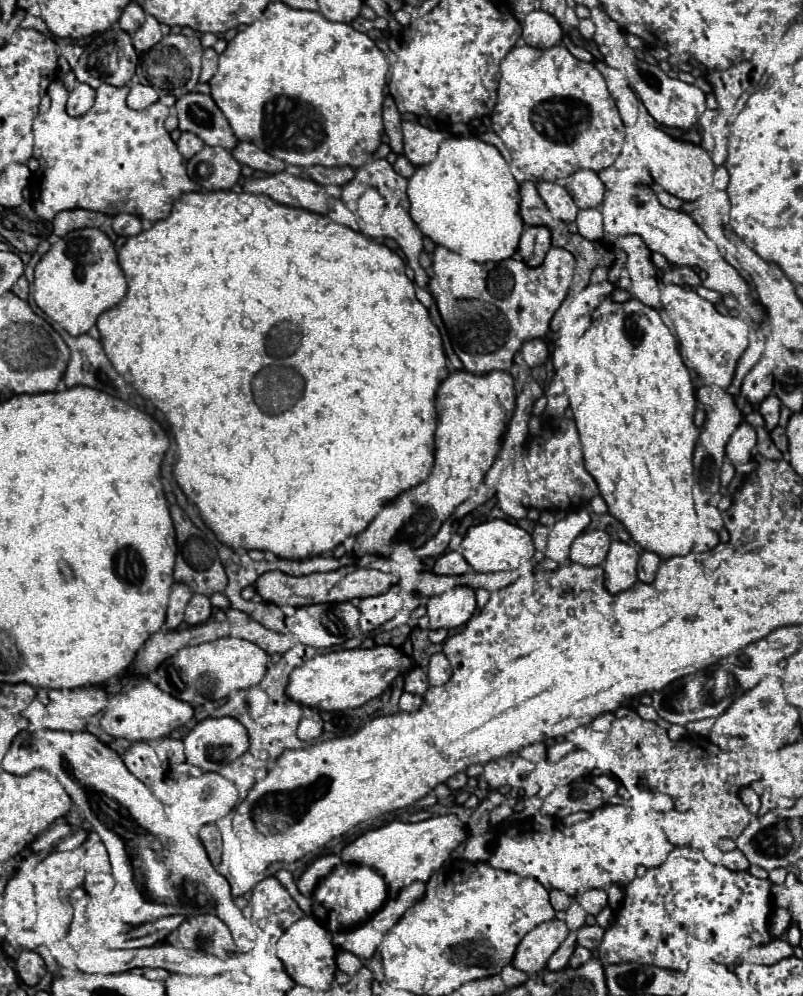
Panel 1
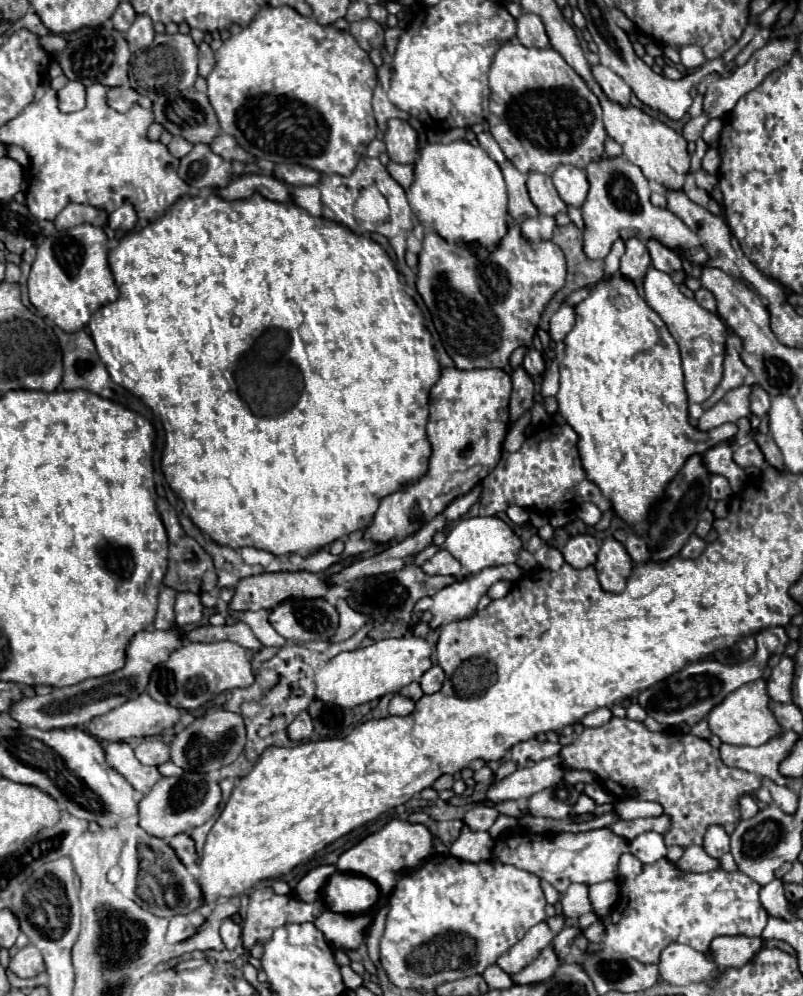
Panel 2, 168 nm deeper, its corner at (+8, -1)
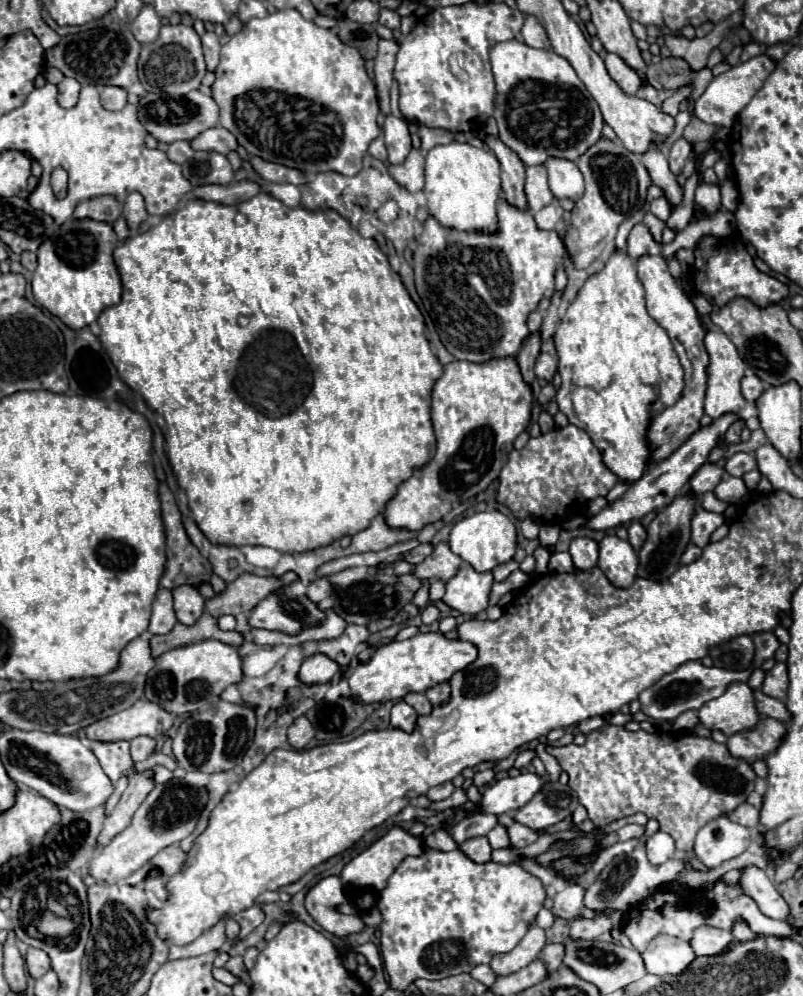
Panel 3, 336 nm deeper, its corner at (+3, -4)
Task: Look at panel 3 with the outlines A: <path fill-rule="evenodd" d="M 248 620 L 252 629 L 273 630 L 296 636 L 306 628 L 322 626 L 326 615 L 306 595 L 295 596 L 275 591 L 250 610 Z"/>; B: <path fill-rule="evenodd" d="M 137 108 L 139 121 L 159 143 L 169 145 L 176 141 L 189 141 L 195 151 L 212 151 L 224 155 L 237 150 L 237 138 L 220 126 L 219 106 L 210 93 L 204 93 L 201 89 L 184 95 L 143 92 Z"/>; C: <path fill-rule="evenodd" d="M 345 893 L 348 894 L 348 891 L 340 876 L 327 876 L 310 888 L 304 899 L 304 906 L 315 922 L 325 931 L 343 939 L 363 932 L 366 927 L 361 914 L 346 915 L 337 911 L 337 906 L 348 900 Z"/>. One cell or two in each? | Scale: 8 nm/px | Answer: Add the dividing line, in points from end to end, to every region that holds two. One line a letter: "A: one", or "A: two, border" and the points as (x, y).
A: one
B: two, border (219, 125), (205, 129), (190, 143)
C: one

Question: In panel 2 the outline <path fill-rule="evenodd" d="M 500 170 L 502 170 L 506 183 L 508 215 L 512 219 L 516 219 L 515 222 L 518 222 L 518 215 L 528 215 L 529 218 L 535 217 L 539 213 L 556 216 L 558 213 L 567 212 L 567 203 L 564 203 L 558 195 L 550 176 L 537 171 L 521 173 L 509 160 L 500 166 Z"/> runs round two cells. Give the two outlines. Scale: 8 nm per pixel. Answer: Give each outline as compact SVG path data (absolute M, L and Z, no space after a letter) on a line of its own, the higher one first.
M509 160L500 166L500 170L506 183L508 215L516 219L515 222L518 222L518 215L528 215L528 218L539 215L526 187L527 174L518 171Z
M530 171L527 173L526 187L531 202L539 213L556 216L558 213L567 212L567 203L558 195L550 176Z

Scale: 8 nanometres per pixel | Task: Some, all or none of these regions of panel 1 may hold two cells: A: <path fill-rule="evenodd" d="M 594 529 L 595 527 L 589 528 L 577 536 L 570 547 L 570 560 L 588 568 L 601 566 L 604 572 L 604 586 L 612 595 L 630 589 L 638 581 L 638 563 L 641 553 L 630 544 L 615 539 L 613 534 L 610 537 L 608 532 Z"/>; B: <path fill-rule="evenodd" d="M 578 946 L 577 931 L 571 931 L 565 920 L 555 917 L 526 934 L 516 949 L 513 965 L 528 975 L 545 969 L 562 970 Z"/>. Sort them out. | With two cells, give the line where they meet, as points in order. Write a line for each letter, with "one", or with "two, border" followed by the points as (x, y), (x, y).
A: two, border (614, 538), (610, 542), (609, 549), (601, 565)
B: two, border (571, 931), (549, 957), (547, 968)

